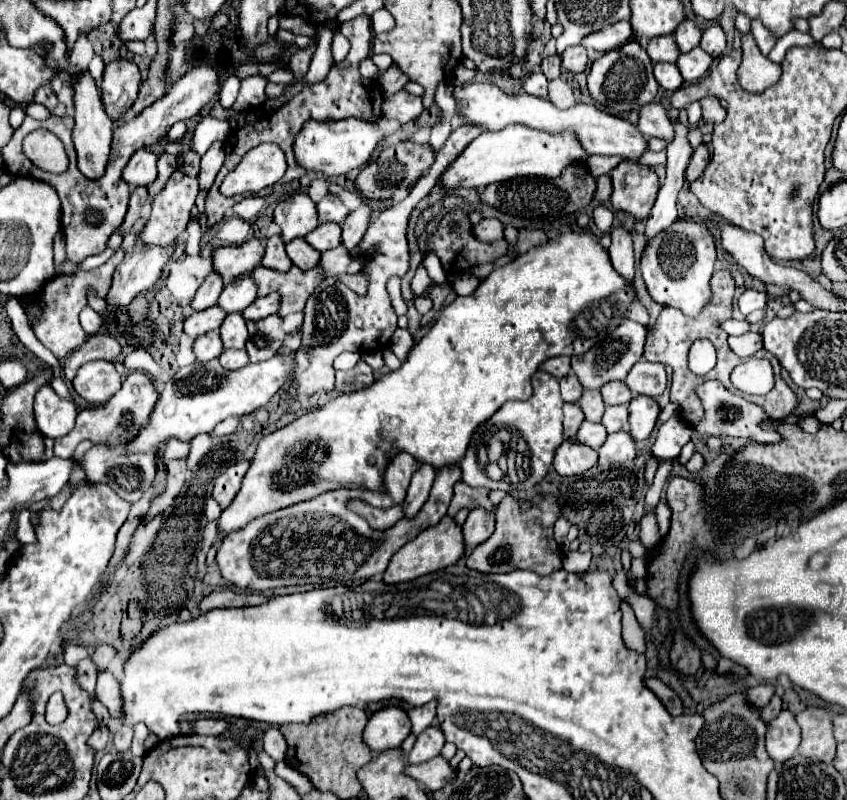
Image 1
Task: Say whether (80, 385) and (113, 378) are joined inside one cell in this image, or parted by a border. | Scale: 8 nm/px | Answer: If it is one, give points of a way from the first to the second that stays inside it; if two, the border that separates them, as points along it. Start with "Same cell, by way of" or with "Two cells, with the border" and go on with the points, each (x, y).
Same cell, by way of (95, 376)

